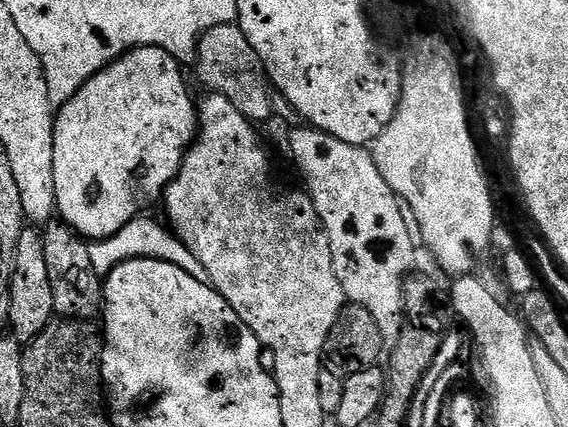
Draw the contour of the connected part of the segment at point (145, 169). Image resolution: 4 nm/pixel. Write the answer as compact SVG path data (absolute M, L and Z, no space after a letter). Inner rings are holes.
M152 45L142 49L132 49L130 53L124 53L117 61L105 69L100 69L79 91L71 98L66 105L60 106L56 110L53 122L53 150L55 151L55 199L57 200L57 213L60 220L70 225L80 237L88 239L90 242L102 241L115 231L127 227L131 219L142 216L153 204L162 200L165 188L175 179L175 175L181 170L181 164L185 154L189 151L189 146L193 144L197 130L199 128L199 109L195 104L195 97L189 94L189 89L185 86L183 66L180 61L176 61L165 49L160 49Z

